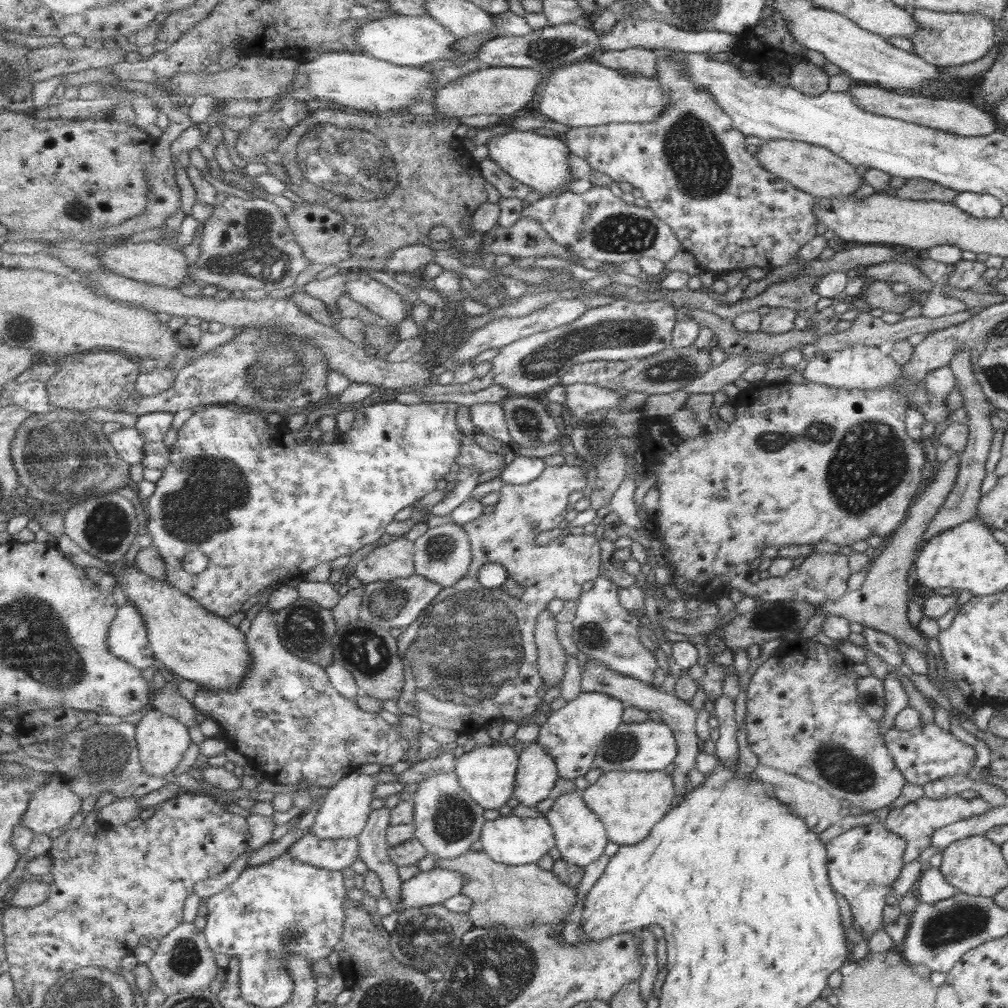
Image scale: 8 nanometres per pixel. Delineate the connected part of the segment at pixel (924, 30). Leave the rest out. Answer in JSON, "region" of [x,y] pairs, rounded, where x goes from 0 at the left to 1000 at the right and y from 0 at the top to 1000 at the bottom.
{"region":[[[904,8],[901,10],[910,23],[910,32],[902,38],[906,54],[930,67],[951,65],[977,57],[987,43],[985,19],[973,13],[926,12]]]}

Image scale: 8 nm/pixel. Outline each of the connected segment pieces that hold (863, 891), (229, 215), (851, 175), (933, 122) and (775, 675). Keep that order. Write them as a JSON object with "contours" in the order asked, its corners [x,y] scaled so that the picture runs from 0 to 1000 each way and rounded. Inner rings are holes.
{"contours":[[[[873,813],[843,821],[817,838],[818,860],[824,882],[834,887],[834,891],[840,895],[844,909],[855,927],[863,929],[875,918],[878,889],[883,887],[884,877],[891,872],[896,859],[898,832],[878,822]]],[[[225,194],[224,197],[213,203],[211,216],[201,222],[200,239],[197,242],[198,253],[193,261],[187,264],[187,279],[200,283],[212,283],[227,290],[253,288],[260,285],[267,291],[270,288],[282,288],[293,285],[295,274],[309,262],[299,242],[295,242],[293,232],[285,220],[284,209],[274,204],[268,196],[250,195],[245,198],[237,194]]],[[[765,138],[762,140],[755,140],[751,144],[751,150],[748,152],[749,157],[753,159],[753,165],[759,167],[761,171],[765,171],[767,175],[781,180],[785,185],[796,188],[808,195],[840,195],[850,188],[850,186],[856,182],[856,177],[848,171],[848,166],[840,163],[836,157],[832,157],[830,153],[826,153],[823,149],[817,148],[814,145],[808,143],[801,143],[795,140],[782,140],[777,138]]],[[[862,83],[848,84],[838,90],[846,96],[846,100],[848,100],[856,110],[896,119],[898,121],[905,121],[906,123],[928,127],[951,135],[977,135],[977,133],[987,131],[990,127],[990,120],[986,115],[952,99],[905,95],[895,90],[887,91],[884,88]]],[[[788,634],[787,636],[778,635],[768,645],[763,652],[753,660],[750,665],[740,672],[742,674],[739,683],[739,710],[738,719],[741,730],[741,738],[745,746],[751,751],[753,757],[757,760],[763,760],[765,763],[775,764],[780,768],[787,768],[794,774],[805,779],[810,779],[813,783],[818,784],[824,790],[832,794],[839,794],[843,800],[850,801],[857,805],[871,805],[876,801],[880,801],[885,795],[888,795],[895,780],[898,778],[892,764],[888,763],[888,758],[881,748],[880,742],[877,740],[874,728],[872,728],[872,720],[868,713],[865,713],[856,705],[850,696],[850,682],[848,675],[853,671],[846,666],[848,658],[844,654],[834,649],[829,643],[820,642],[818,640],[807,637],[803,634]]]]}

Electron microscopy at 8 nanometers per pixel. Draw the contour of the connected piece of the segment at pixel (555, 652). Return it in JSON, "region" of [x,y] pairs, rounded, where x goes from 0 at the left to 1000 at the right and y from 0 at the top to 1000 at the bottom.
{"region":[[[541,604],[534,611],[532,636],[535,646],[535,667],[544,683],[551,683],[561,672],[563,649],[553,633],[551,611]]]}

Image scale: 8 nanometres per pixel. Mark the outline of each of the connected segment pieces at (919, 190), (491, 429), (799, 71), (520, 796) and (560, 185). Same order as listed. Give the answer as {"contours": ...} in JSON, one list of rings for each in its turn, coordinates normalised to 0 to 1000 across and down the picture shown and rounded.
{"contours":[[[[917,177],[899,178],[894,186],[888,188],[888,194],[890,196],[911,199],[941,201],[945,200],[947,193],[949,193],[949,189],[938,187]]],[[[497,399],[471,401],[466,404],[466,409],[467,417],[474,428],[496,437],[499,440],[509,438]]],[[[792,63],[783,67],[781,84],[799,95],[811,95],[820,90],[821,75],[817,69],[804,63]]],[[[534,732],[524,739],[518,738],[515,740],[515,744],[516,756],[510,792],[521,801],[532,801],[535,796],[545,793],[547,790],[547,784],[551,782],[551,776],[555,772],[554,757],[550,750],[544,746],[544,743],[535,737]]],[[[509,128],[501,133],[488,136],[482,143],[486,153],[484,156],[502,169],[509,177],[519,181],[523,185],[540,195],[553,193],[559,189],[564,189],[562,184],[569,179],[565,173],[564,152],[563,142],[557,141],[554,135],[545,136],[532,133],[529,129],[515,130]]]]}

